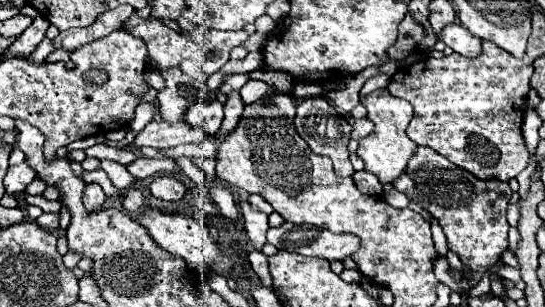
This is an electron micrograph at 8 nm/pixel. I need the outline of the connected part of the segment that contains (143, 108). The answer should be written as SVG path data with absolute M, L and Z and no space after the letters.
M158 101L157 105L153 105L152 103L140 103L135 109L135 116L132 123L129 126L130 130L126 137L120 142L107 140L105 144L119 148L124 148L128 146L130 143L133 142L137 134L141 132L144 129L144 127L153 119L155 107L158 106Z

